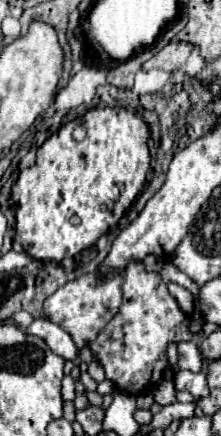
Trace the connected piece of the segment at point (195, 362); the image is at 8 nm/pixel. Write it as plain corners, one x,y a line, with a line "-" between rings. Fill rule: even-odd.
192,340
178,344
178,366
182,370
200,372
200,368
202,368
202,356
200,356
198,346

